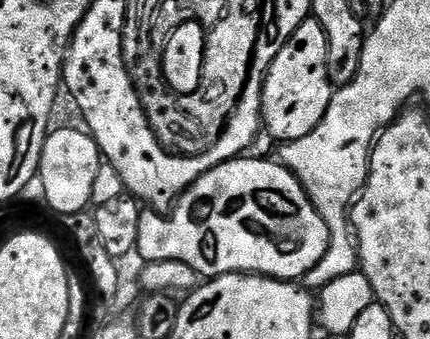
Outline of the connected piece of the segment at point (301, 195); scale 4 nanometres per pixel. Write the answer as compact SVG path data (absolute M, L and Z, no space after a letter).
M238 158L236 160L228 160L226 164L220 164L205 172L198 178L190 188L185 189L180 196L177 197L172 205L169 217L165 217L157 210L142 211L139 218L139 238L135 249L136 255L142 256L142 261L150 260L174 260L175 262L187 262L187 266L191 266L201 278L212 278L215 276L232 276L234 274L256 274L258 276L272 276L275 280L288 280L290 282L300 281L312 270L317 263L323 258L323 254L329 245L329 231L323 222L323 218L319 218L319 214L315 210L313 203L309 201L309 196L305 193L305 186L285 167L284 164L276 159L270 160L245 160L249 158Z

